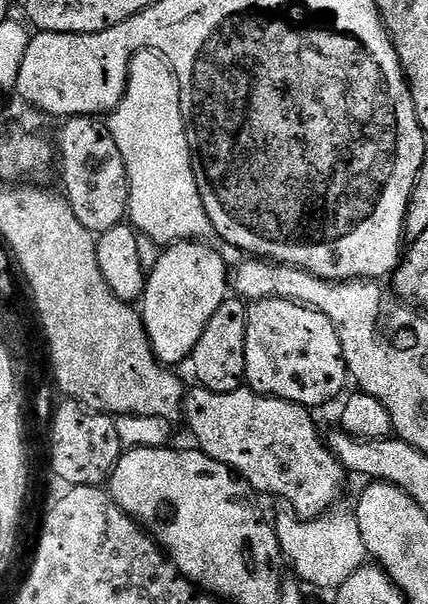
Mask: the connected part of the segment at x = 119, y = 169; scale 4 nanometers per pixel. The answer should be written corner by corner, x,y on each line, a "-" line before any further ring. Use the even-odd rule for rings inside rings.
70,118
62,121
60,126
55,146
59,151
59,166
61,162
61,182
65,185
63,193
71,204
71,212
75,212
75,220
95,236
122,225
129,213
129,181
123,152
119,152
119,144
115,144
108,125
97,118

